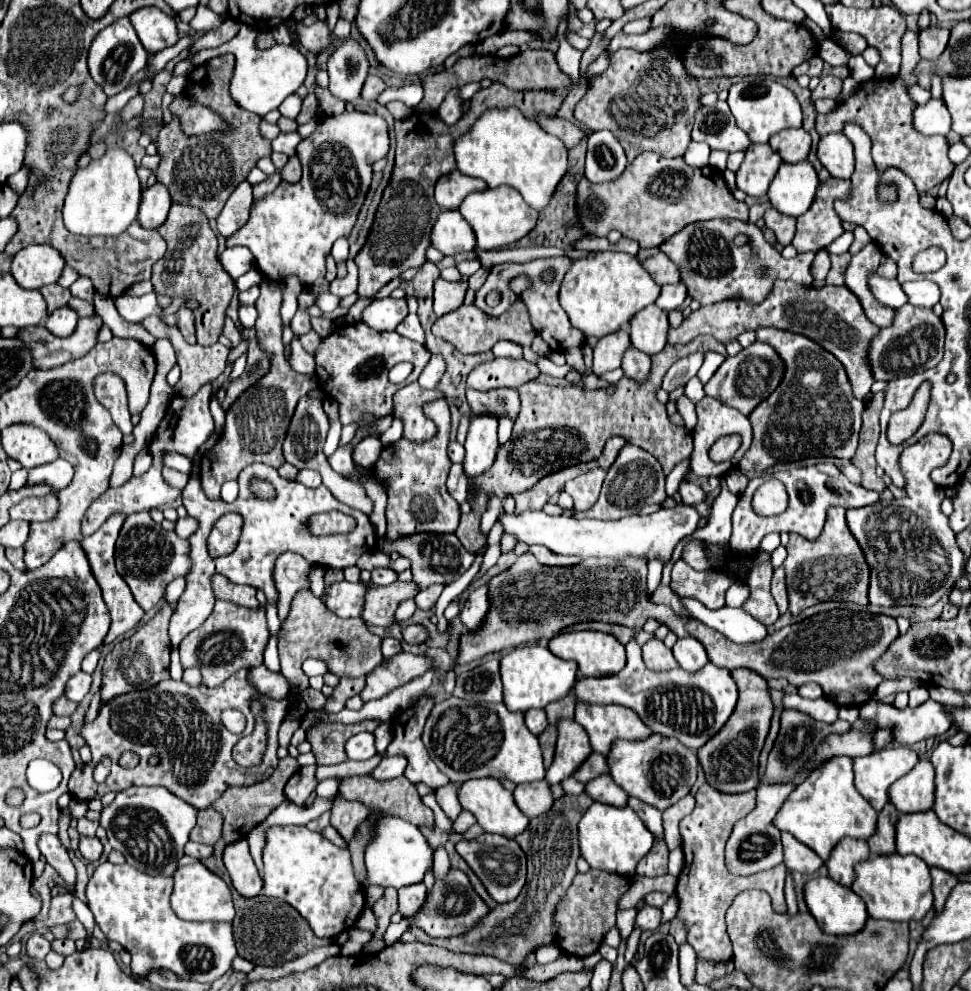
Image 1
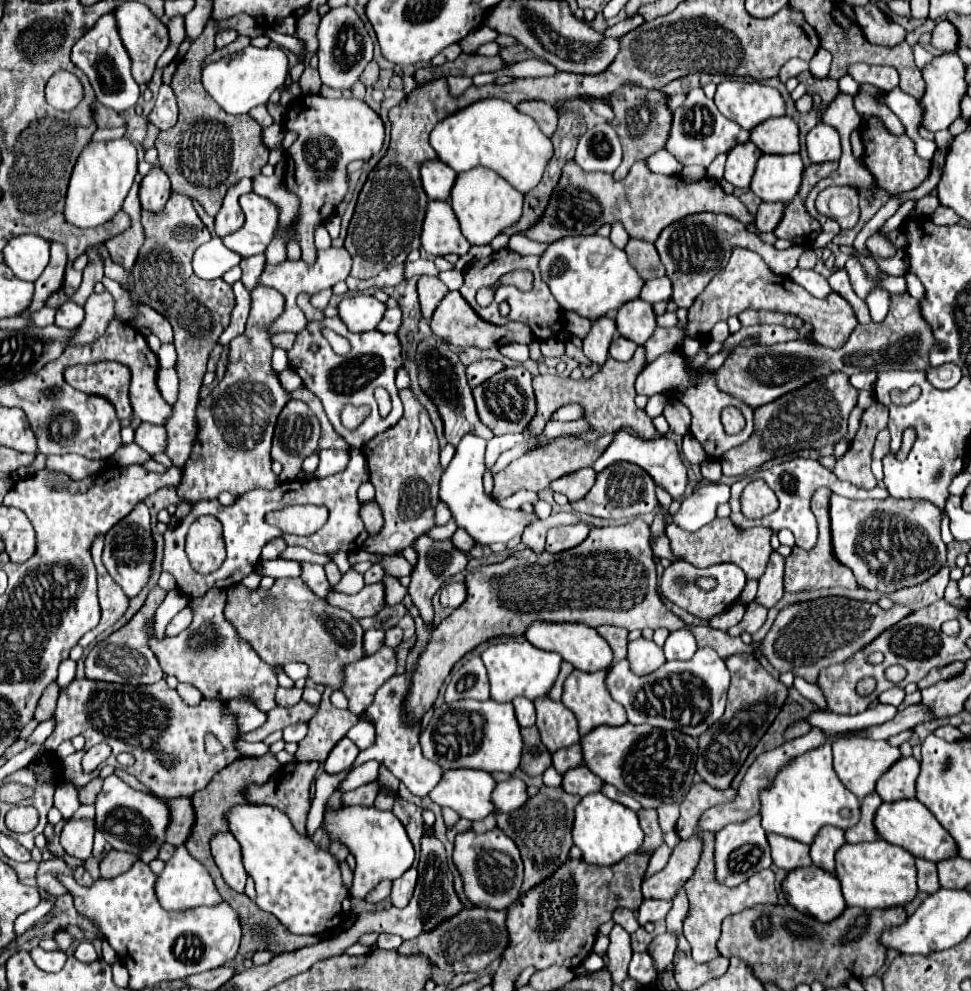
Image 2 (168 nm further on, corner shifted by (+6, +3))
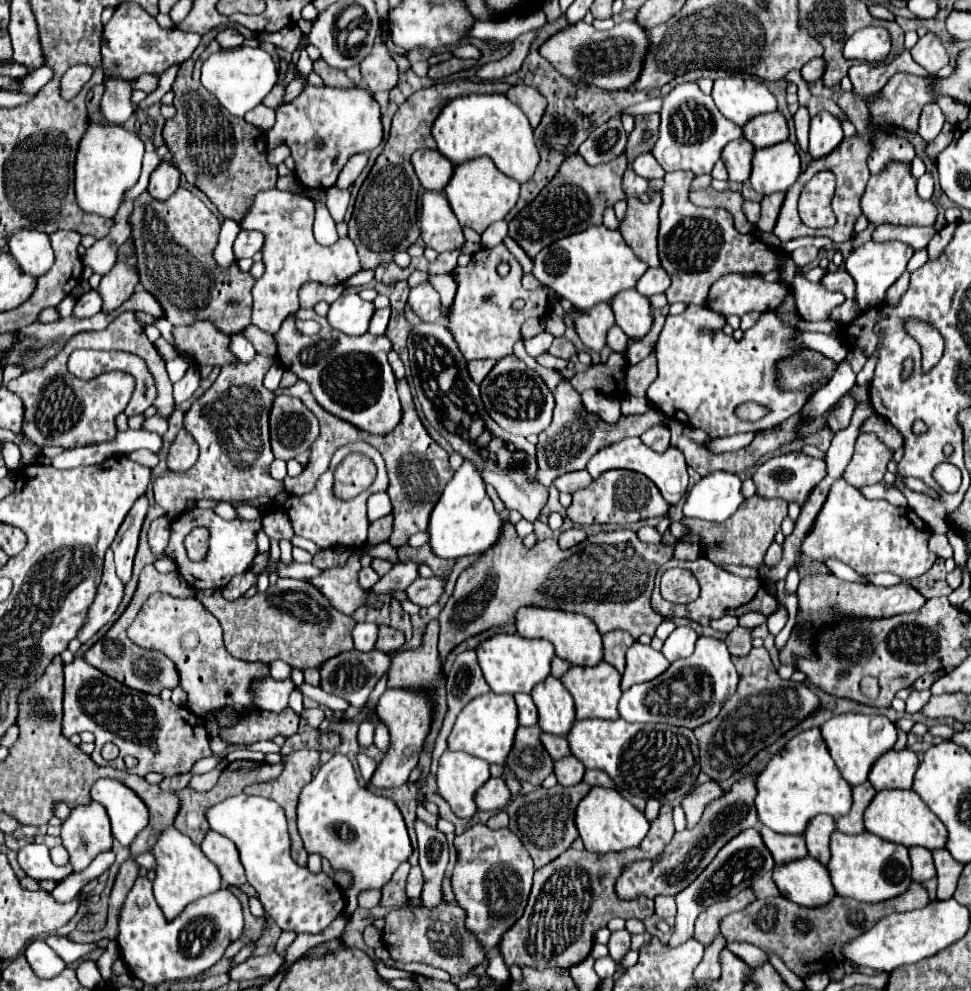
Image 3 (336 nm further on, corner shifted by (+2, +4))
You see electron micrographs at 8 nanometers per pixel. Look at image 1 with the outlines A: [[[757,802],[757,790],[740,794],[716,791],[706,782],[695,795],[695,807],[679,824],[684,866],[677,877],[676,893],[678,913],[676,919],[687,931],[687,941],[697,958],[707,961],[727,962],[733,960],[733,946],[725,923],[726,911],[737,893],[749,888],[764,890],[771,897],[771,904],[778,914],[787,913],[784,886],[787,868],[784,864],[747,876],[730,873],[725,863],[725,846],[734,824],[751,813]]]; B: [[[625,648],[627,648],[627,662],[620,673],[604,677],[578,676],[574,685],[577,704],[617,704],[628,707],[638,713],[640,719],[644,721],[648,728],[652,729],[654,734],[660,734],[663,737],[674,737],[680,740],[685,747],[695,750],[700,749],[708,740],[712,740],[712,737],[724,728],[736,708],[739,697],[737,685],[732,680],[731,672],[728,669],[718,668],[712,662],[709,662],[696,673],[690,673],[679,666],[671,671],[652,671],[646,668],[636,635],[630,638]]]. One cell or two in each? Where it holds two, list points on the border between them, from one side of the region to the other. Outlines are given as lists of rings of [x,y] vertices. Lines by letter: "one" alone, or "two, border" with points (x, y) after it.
A: one
B: one

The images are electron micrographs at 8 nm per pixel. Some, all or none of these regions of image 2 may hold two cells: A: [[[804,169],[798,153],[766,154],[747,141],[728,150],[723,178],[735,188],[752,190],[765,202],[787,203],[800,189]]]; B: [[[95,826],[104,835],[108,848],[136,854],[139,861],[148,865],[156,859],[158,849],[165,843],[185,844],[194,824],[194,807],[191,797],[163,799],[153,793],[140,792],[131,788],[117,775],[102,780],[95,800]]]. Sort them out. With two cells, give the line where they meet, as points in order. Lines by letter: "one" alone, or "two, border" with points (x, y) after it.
A: two, border (762, 152), (755, 162), (753, 174), (749, 181), (749, 188)
B: two, border (166, 799), (165, 803), (168, 806), (169, 816), (163, 836), (165, 842)

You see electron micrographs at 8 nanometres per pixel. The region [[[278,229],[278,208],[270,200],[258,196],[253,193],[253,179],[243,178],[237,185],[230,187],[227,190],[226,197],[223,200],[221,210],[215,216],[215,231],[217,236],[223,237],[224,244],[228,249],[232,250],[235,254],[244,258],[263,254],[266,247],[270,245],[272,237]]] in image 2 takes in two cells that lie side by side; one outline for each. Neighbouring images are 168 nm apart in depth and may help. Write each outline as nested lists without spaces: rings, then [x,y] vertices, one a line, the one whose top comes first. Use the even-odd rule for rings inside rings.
[[[243,178],[237,185],[227,190],[221,210],[215,216],[215,231],[217,236],[226,237],[235,234],[245,224],[246,215],[239,203],[243,195],[253,193],[253,179]]]
[[[256,193],[241,196],[239,203],[246,215],[245,224],[235,234],[223,237],[223,242],[232,252],[242,256],[242,259],[263,254],[278,229],[278,208],[270,200],[258,196]]]

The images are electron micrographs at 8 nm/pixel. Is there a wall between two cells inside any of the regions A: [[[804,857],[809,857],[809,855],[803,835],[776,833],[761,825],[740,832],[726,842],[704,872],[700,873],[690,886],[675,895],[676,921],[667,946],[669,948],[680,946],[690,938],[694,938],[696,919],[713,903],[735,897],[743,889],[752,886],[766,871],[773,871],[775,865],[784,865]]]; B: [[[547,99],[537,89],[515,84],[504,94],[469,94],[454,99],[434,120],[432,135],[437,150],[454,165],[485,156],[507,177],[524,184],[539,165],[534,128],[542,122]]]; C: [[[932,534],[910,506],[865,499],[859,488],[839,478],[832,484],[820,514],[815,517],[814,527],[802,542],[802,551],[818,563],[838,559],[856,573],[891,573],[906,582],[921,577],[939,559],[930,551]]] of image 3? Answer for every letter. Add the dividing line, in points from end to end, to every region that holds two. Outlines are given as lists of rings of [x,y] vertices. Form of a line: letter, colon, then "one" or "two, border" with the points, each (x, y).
A: two, border (758, 827), (761, 839), (775, 864)
B: two, border (504, 96), (521, 110), (533, 128)
C: one

